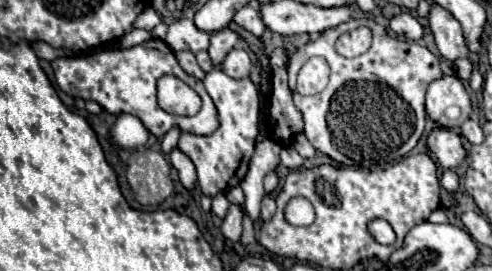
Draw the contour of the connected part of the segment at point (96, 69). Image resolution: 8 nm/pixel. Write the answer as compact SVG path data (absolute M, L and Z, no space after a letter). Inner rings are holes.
M151 38L139 46L125 48L125 50L101 50L101 52L95 52L89 56L57 58L51 62L51 66L55 72L55 82L65 94L83 98L83 100L95 100L105 112L115 114L115 116L117 114L133 114L157 138L163 138L175 126L179 128L179 132L191 132L197 136L209 136L211 132L215 132L215 128L219 128L217 108L215 108L213 100L209 98L209 94L205 92L203 82L193 78L191 74L187 74L179 66L171 48L167 48L167 44L159 38ZM163 74L173 74L177 78L181 78L187 86L191 86L201 96L203 106L201 106L199 114L192 117L170 115L159 108L155 84Z

